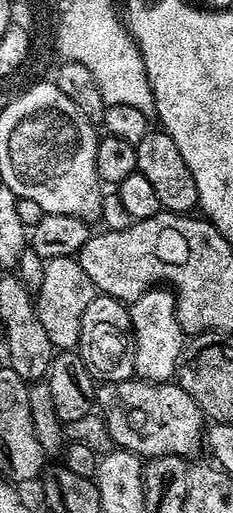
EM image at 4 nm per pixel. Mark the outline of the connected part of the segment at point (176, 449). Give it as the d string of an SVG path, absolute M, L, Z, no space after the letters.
M137 378L117 383L124 386L124 434L136 434L138 438L138 446L128 446L126 450L147 460L170 454L191 458L203 449L206 416L179 383L145 382Z

